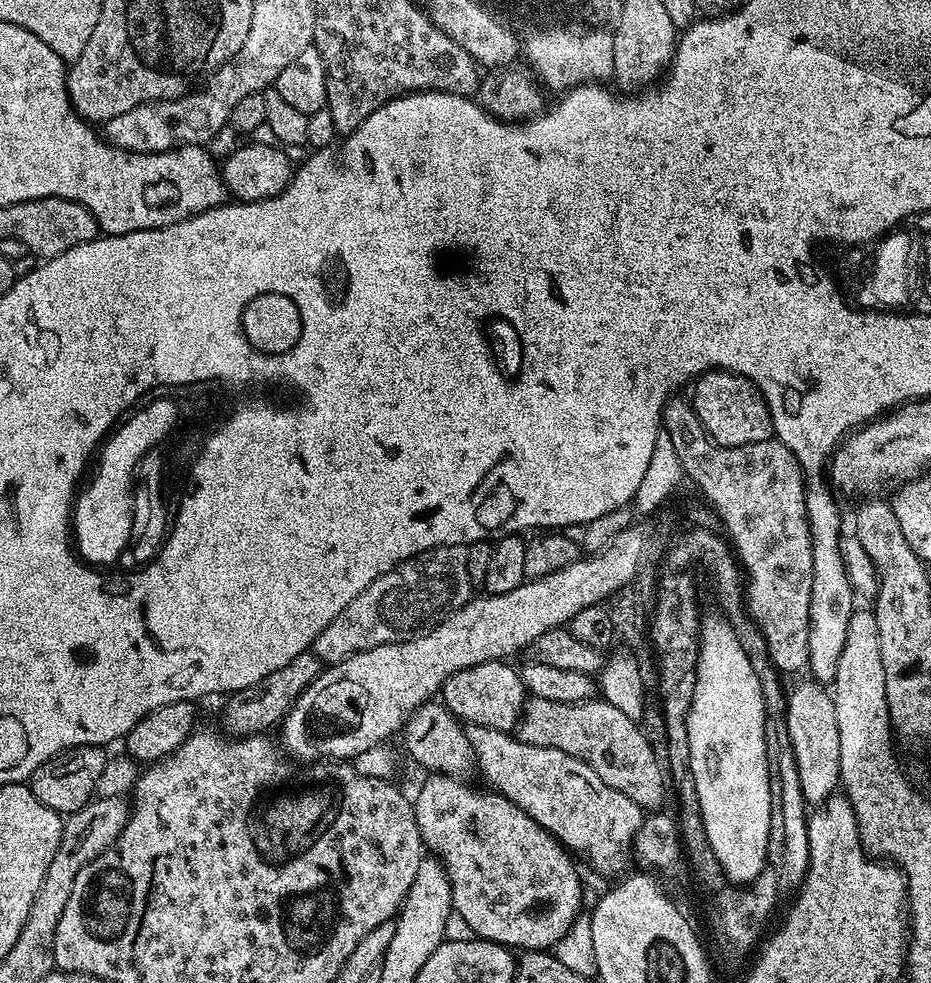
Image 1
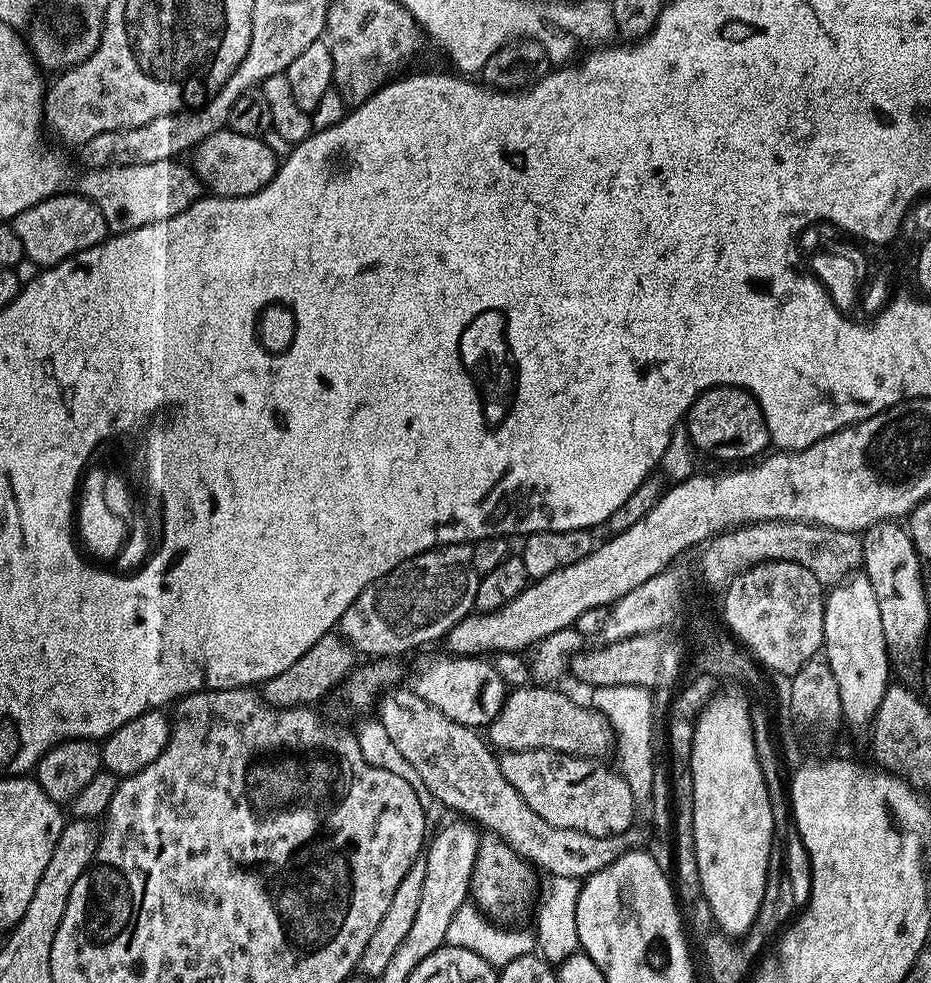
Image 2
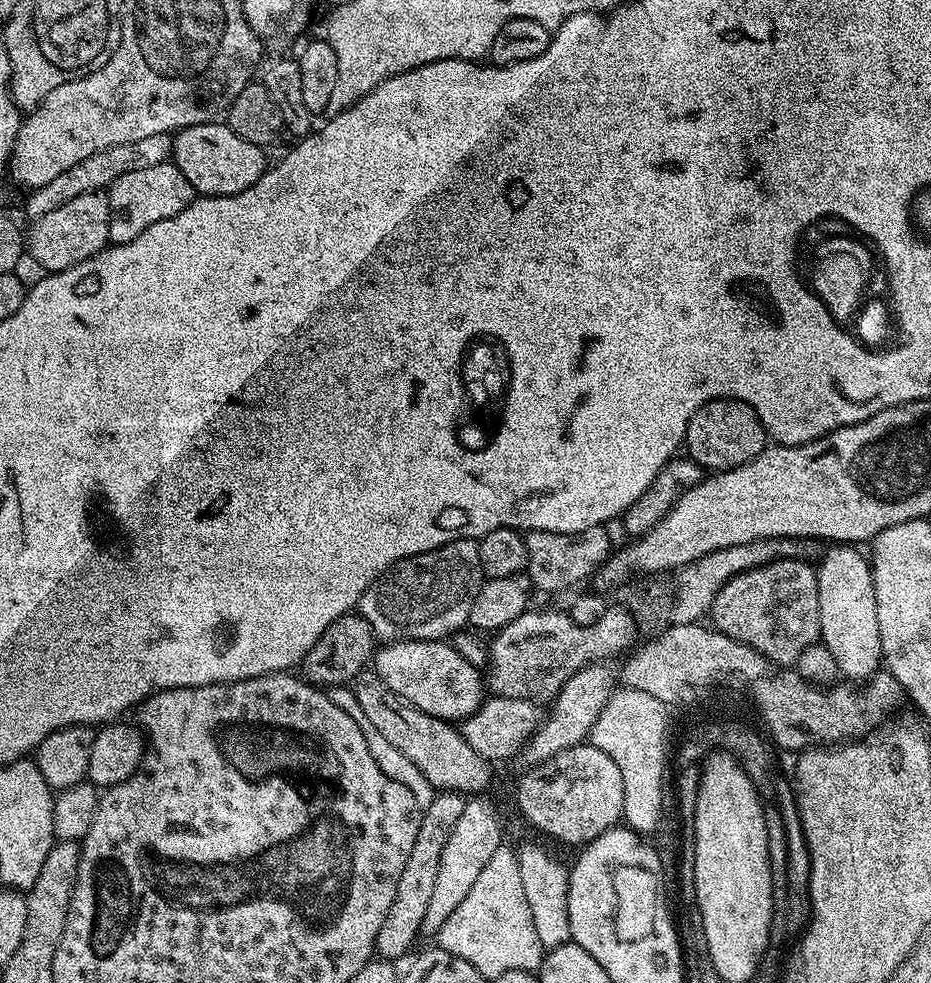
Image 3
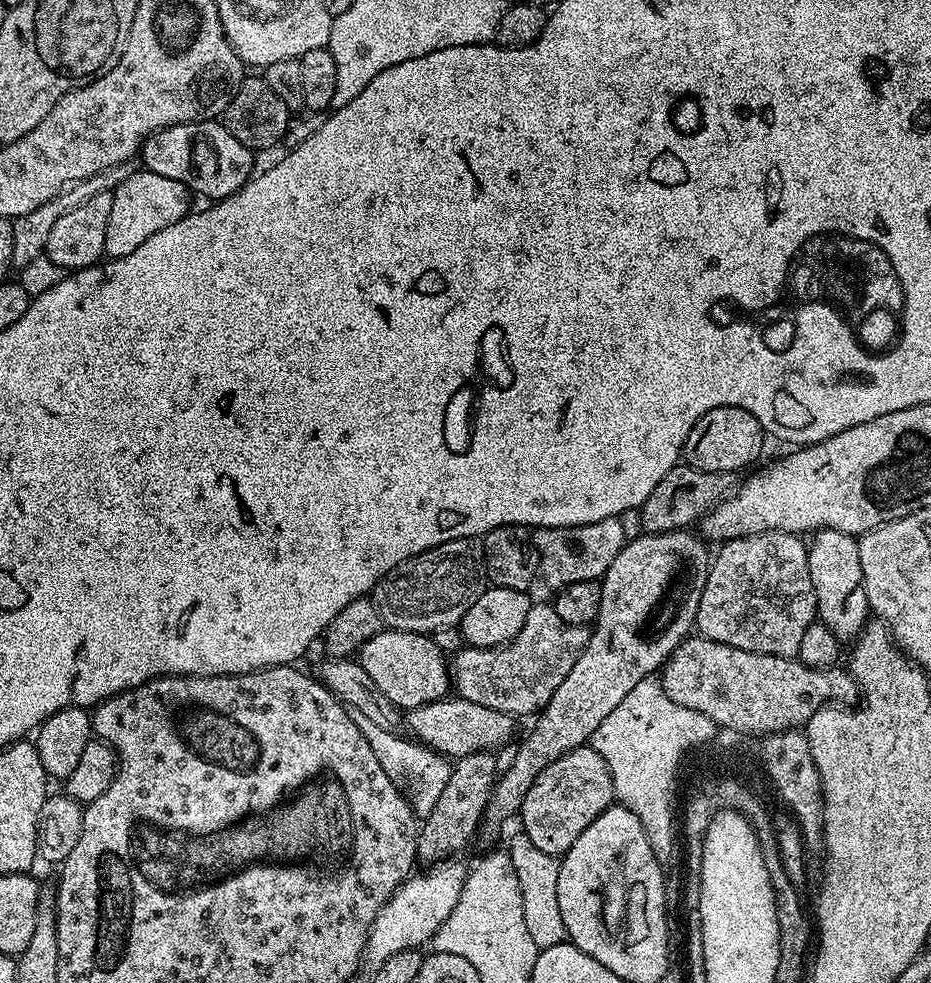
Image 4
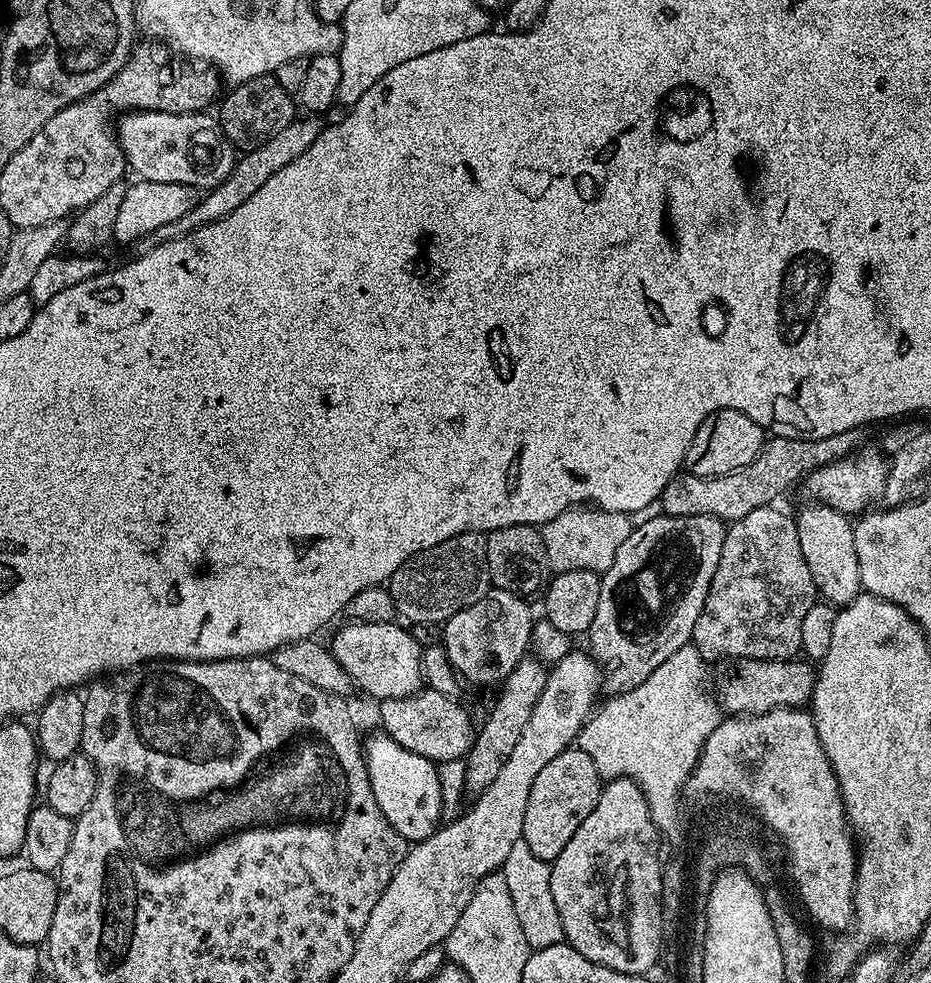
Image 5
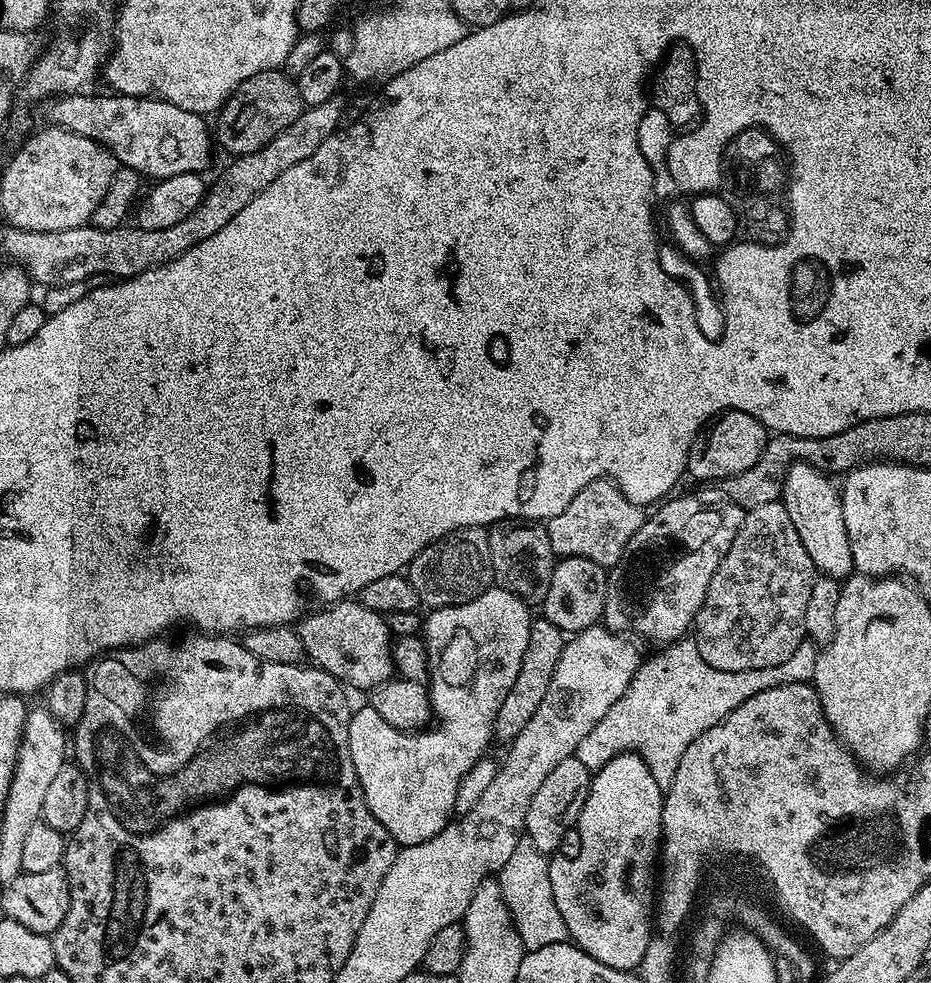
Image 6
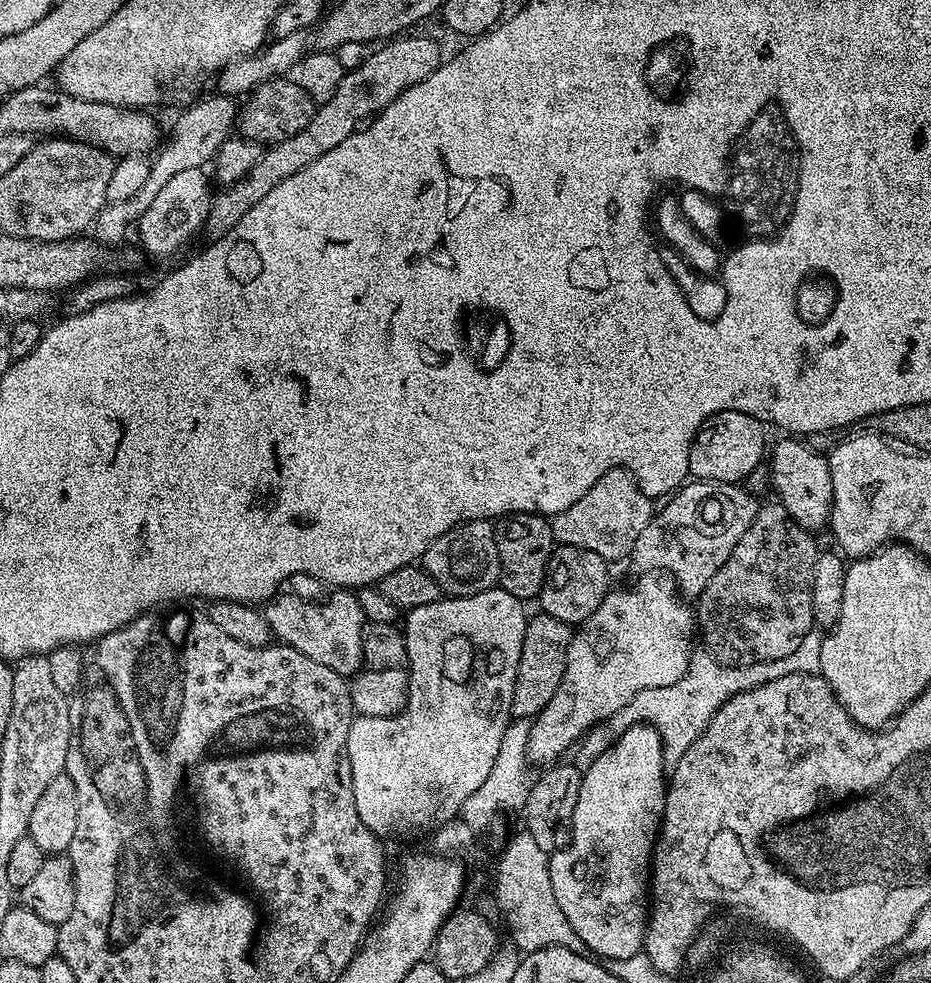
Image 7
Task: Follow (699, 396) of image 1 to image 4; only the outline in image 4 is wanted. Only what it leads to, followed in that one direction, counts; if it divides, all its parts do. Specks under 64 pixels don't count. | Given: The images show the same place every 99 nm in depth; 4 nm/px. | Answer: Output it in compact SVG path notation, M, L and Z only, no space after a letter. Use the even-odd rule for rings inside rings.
M718 406L714 410L706 410L698 422L694 422L694 430L684 443L683 463L703 472L739 473L739 468L751 469L760 451L764 448L766 433L764 427L746 410L738 406Z

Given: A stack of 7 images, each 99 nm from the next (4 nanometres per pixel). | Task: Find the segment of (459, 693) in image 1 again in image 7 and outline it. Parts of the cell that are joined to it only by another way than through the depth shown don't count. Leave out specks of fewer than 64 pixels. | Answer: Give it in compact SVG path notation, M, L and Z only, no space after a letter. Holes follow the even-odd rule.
M348 590L333 591L329 600L303 600L300 596L277 595L263 605L262 611L273 637L279 643L288 644L294 650L330 666L340 676L351 678L361 671L362 634L366 623L357 597Z

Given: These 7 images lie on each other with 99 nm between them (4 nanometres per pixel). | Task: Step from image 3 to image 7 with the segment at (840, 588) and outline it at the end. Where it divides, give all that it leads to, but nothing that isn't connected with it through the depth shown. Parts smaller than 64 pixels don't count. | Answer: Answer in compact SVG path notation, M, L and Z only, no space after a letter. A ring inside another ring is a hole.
M780 438L776 445L771 445L770 488L776 491L775 499L802 526L813 534L827 525L828 515L832 512L832 475L828 469L827 459L819 456L808 444L803 444L800 438Z

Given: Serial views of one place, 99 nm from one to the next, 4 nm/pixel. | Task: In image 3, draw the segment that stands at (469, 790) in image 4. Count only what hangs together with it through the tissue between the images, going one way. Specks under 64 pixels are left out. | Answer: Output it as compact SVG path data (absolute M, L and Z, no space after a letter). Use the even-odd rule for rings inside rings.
M440 790L435 793L428 808L423 809L418 839L410 850L410 858L406 858L406 870L402 870L402 878L398 878L398 890L394 894L394 902L390 902L386 922L382 922L382 930L378 930L375 955L379 959L400 962L411 950L416 935L421 935L422 918L426 918L426 910L438 879L438 866L442 866L442 850L446 850L446 840L462 815L464 802L465 797L461 793Z

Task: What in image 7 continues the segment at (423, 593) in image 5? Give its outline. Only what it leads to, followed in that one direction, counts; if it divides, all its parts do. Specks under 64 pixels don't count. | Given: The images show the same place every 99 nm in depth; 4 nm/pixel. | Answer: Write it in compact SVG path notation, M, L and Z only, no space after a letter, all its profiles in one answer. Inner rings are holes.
M468 520L465 524L455 524L427 548L422 557L422 567L430 574L430 578L434 578L434 582L438 582L441 593L448 596L482 594L486 590L497 587L500 579L500 563L498 562L498 546L493 521Z

